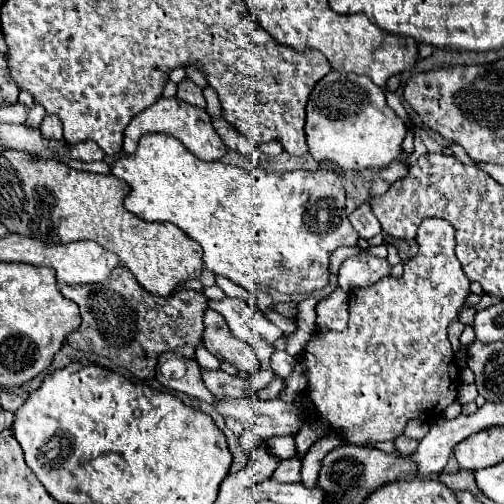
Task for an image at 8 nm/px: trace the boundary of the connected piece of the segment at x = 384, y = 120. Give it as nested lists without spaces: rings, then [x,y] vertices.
[[[331,71],[315,85],[309,97],[305,133],[307,133],[307,145],[311,151],[311,157],[315,161],[331,161],[343,169],[361,171],[361,169],[381,169],[391,165],[401,153],[401,143],[405,139],[407,129],[405,129],[405,123],[387,105],[383,89],[375,87],[375,83],[369,81],[367,75]]]

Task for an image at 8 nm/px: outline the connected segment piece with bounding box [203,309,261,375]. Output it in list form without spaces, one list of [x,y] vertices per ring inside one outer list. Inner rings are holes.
[[[207,309],[205,325],[207,325],[207,333],[203,337],[205,337],[205,349],[209,353],[213,353],[219,361],[227,361],[235,365],[239,371],[245,371],[249,375],[261,371],[259,359],[255,357],[251,345],[233,337],[221,313]]]

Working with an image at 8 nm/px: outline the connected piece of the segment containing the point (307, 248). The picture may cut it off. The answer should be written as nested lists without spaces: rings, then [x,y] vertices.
[[[149,133],[139,139],[137,151],[111,165],[111,173],[129,183],[131,193],[125,207],[143,221],[169,221],[203,249],[203,263],[209,271],[231,279],[255,293],[259,285],[269,285],[281,293],[313,293],[329,283],[329,255],[337,247],[357,245],[357,231],[345,215],[345,189],[333,171],[287,171],[267,173],[243,169],[221,161],[205,163],[195,159],[171,135]]]

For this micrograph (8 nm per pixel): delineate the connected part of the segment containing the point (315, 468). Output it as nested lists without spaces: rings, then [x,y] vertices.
[[[329,435],[327,439],[320,439],[309,448],[303,459],[303,477],[301,477],[305,485],[317,483],[321,461],[329,451],[343,445],[343,441],[345,439],[341,439],[341,435]]]

